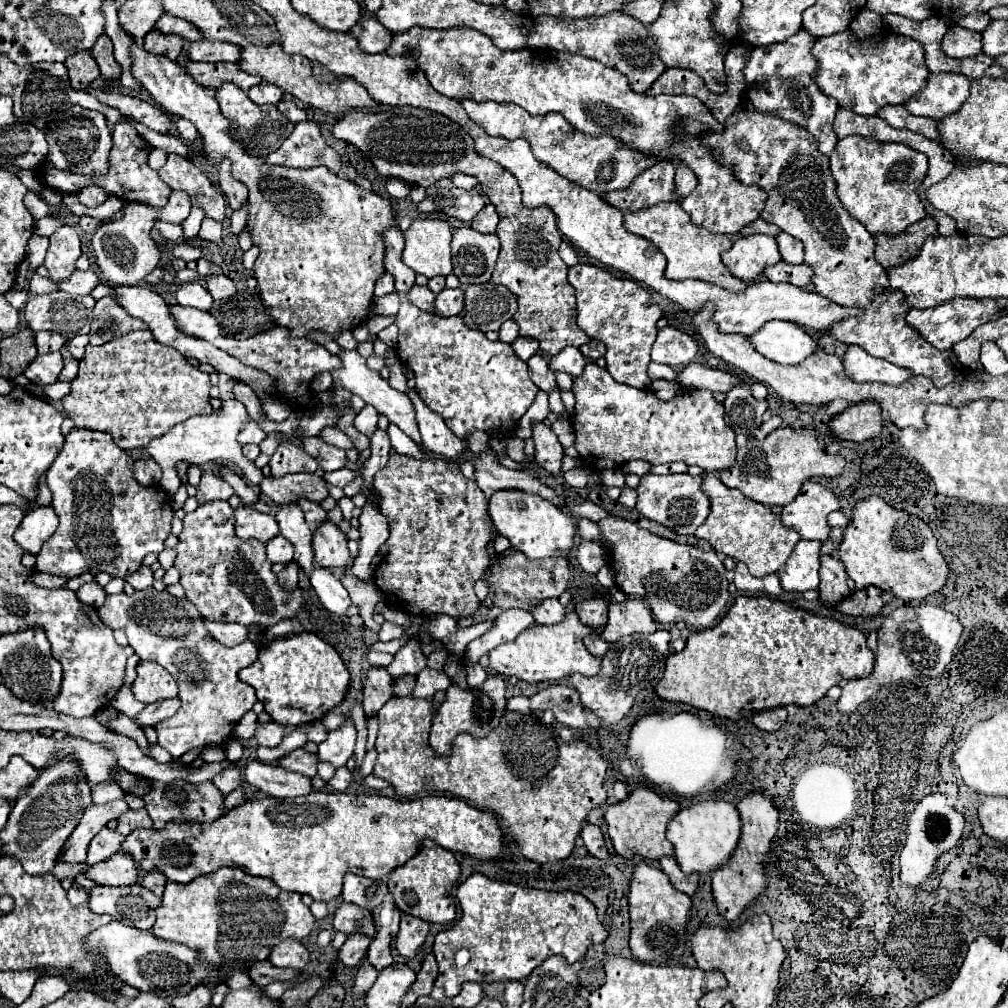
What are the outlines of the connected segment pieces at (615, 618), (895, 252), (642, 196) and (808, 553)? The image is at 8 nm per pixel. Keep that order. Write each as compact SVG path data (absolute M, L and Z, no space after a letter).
M626 598L624 602L610 604L608 624L602 630L602 638L606 642L616 642L622 636L634 632L654 632L658 630L652 612L640 598Z
M932 216L922 218L920 222L908 226L904 234L896 238L874 238L876 240L876 260L888 270L900 266L908 260L914 260L928 236L938 236L938 222Z
M664 162L654 164L652 168L644 170L628 188L604 194L604 200L618 210L640 210L658 202L678 200L674 194L674 166Z
M800 540L786 560L784 572L780 572L780 582L786 592L806 592L818 588L818 568L820 568L820 540Z

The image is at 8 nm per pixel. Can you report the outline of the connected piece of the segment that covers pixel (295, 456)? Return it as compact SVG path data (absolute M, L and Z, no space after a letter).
M282 442L270 456L272 476L286 476L290 472L316 472L316 460L292 442Z

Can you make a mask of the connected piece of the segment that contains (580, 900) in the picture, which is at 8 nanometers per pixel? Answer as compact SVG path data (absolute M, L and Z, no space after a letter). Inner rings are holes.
M472 874L458 886L456 898L462 908L460 920L452 928L436 934L436 940L434 940L434 954L438 960L438 978L434 984L442 988L448 998L456 996L464 982L480 984L480 982L498 982L498 980L522 980L536 966L540 966L544 958L552 954L562 954L570 964L574 964L578 958L586 954L590 946L604 942L608 936L606 928L596 918L594 904L582 894L572 890L548 892L548 890L536 890L536 888L518 886L510 882L490 880L484 874ZM460 948L468 948L470 952L470 962L462 968L454 964L454 954Z

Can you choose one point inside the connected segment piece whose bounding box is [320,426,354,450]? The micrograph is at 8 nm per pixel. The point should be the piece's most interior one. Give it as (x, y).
(332, 435)

